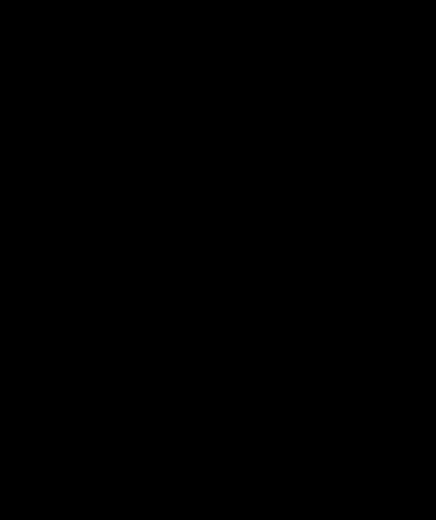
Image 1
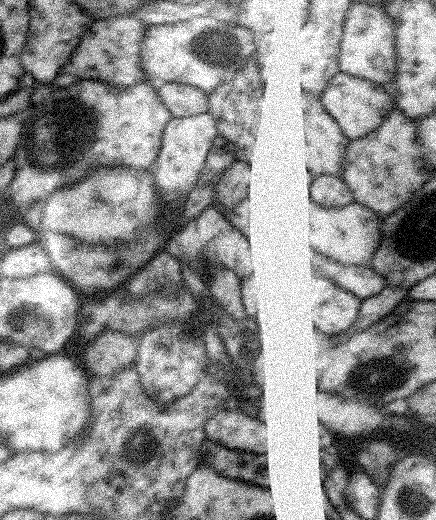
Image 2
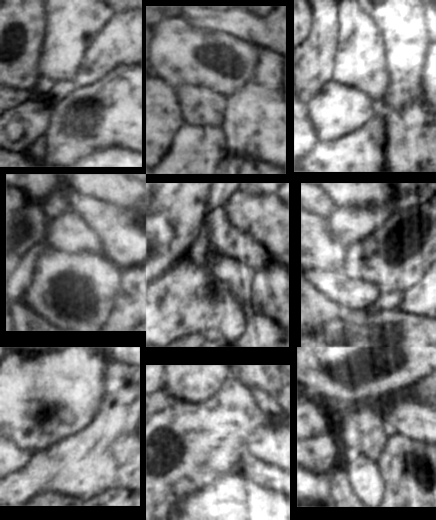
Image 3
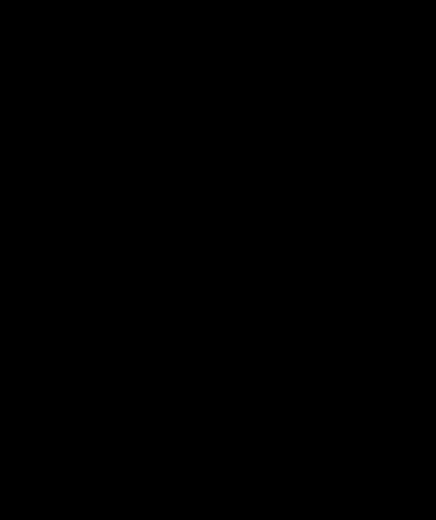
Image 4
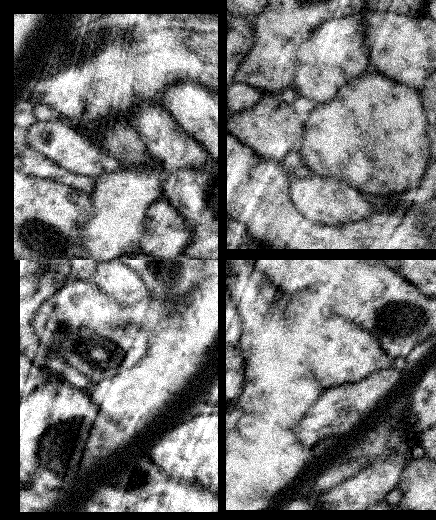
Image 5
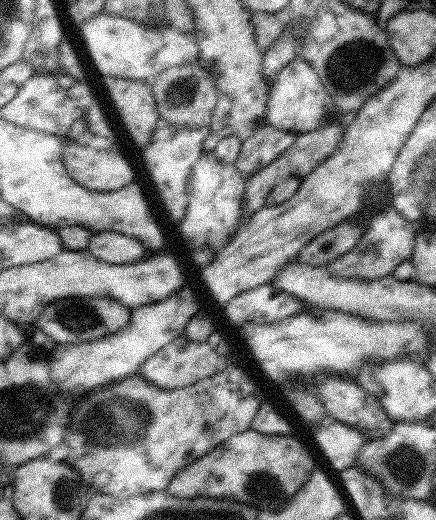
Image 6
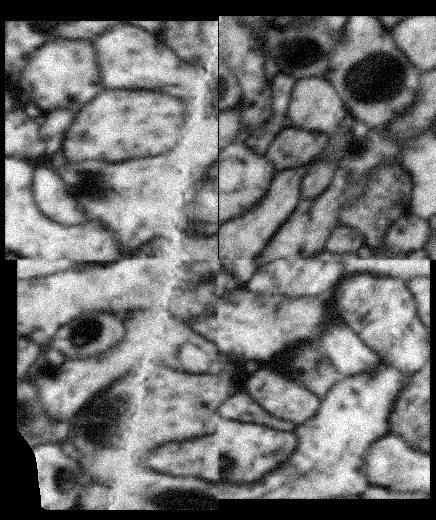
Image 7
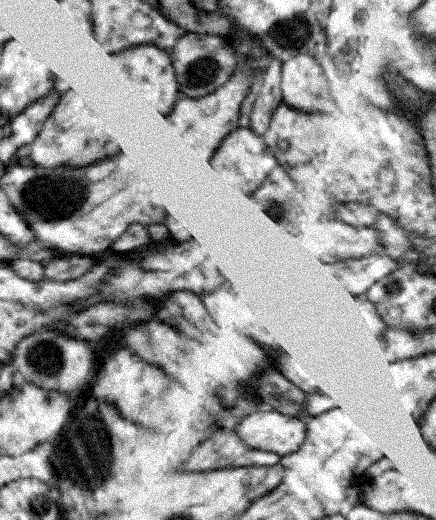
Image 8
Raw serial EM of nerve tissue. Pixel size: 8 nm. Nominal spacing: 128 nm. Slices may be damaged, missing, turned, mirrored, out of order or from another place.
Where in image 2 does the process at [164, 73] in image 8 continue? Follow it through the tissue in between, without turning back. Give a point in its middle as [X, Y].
[94, 126]

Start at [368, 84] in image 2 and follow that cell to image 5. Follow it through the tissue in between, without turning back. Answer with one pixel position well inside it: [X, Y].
[345, 352]

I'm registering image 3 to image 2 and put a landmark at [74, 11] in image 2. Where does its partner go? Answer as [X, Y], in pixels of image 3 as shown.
[95, 8]

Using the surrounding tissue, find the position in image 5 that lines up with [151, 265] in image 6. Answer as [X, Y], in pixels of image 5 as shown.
[160, 299]

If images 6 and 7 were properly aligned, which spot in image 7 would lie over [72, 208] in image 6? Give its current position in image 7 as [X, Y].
[54, 244]

